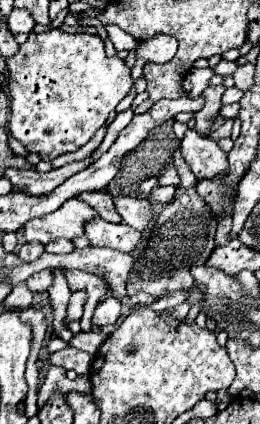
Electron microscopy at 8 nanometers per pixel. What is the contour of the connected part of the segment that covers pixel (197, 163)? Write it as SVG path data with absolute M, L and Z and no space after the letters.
M188 130L180 144L182 158L196 174L196 178L210 178L228 172L226 154L208 136L200 136L196 130Z

